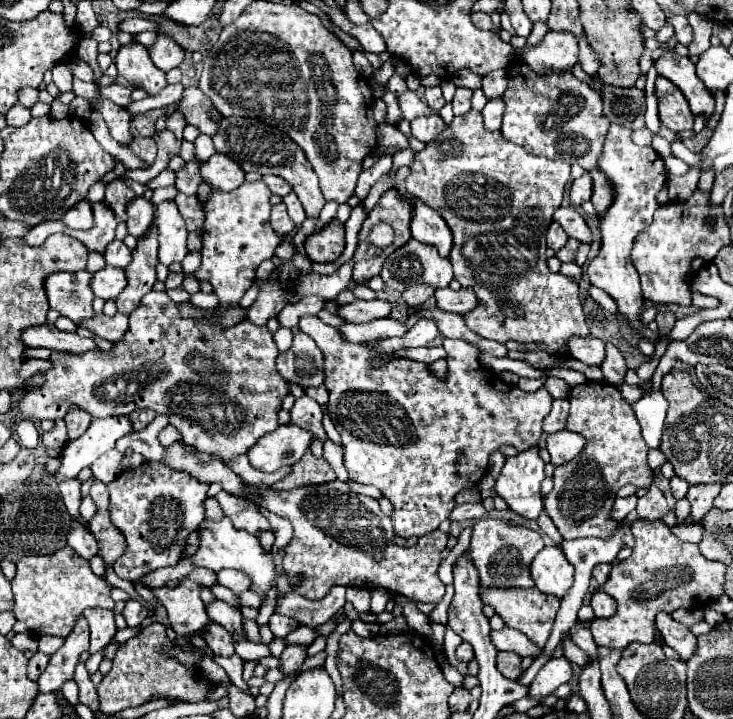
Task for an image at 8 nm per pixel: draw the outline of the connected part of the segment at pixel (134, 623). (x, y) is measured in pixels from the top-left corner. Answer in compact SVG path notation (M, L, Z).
M126 601L122 615L124 615L128 627L138 627L144 621L144 617L148 615L148 609L142 607L138 601Z

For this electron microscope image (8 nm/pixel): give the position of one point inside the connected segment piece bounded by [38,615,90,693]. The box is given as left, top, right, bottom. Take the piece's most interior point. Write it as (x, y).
(61, 667)

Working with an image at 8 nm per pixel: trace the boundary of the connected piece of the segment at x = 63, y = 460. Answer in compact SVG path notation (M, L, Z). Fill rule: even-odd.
M128 417L94 419L86 433L74 441L68 441L60 453L60 467L54 473L56 483L76 479L80 469L90 467L100 455L110 451L114 443L132 431Z

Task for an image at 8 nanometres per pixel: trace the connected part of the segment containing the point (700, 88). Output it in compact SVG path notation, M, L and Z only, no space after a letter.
M668 23L656 31L656 41L660 43L660 49L664 53L654 61L654 69L658 71L658 75L670 79L686 95L692 113L704 113L706 117L710 117L714 111L714 99L704 83L696 77L694 63L688 57L680 57L674 49L668 47L668 41L672 37L674 29Z

